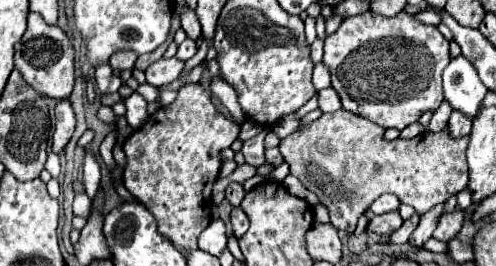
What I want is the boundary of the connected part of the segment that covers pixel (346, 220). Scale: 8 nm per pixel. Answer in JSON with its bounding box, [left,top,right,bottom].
[278,109,468,233]

